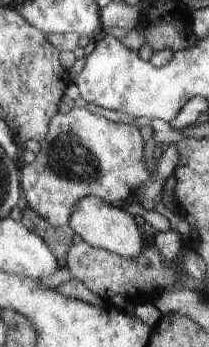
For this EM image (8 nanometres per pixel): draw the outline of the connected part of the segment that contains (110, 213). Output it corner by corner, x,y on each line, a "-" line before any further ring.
86,196
80,202
76,202
76,206
70,214
68,226
88,246
108,250
112,254
118,254
120,258
138,258
138,254
144,252
144,240
140,238
140,226
134,224
134,218
130,214
126,214
124,210
110,206
108,202
104,202
100,198

